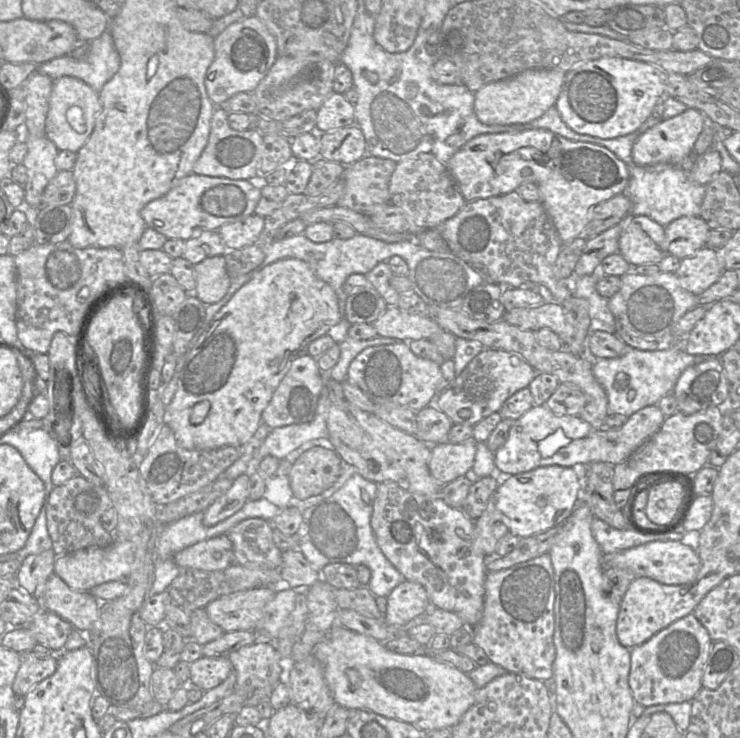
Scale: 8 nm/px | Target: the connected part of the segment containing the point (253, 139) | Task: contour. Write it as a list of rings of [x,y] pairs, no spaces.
[[[216,107],[212,120],[208,142],[192,172],[211,177],[226,177],[234,180],[258,181],[260,176],[260,160],[263,153],[263,134],[251,127],[247,130],[234,130],[229,126],[228,113],[221,107]]]

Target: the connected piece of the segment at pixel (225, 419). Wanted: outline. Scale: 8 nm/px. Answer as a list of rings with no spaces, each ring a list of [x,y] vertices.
[[[286,258],[278,260],[260,271],[244,284],[231,299],[214,315],[210,323],[203,323],[202,334],[198,340],[191,344],[184,353],[184,367],[178,380],[177,390],[164,413],[164,423],[173,431],[179,446],[188,450],[210,450],[224,446],[235,446],[242,448],[254,435],[261,423],[263,410],[270,402],[274,391],[288,372],[292,361],[307,354],[309,344],[315,339],[325,335],[333,334],[338,328],[342,316],[336,293],[326,282],[319,279],[311,270],[309,265],[299,259]]]

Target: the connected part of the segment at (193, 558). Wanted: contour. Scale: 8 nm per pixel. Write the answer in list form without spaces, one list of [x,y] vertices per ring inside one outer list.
[[[223,534],[183,549],[175,554],[174,561],[180,568],[224,571],[234,563],[233,544]]]

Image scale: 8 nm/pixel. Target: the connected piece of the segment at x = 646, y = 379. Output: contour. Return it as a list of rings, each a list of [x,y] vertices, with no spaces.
[[[665,346],[655,351],[627,348],[626,352],[619,357],[595,359],[593,373],[608,395],[610,413],[619,413],[629,417],[646,406],[657,404],[663,396],[672,393],[679,376],[688,366],[714,357],[720,356],[691,355],[681,346]]]

